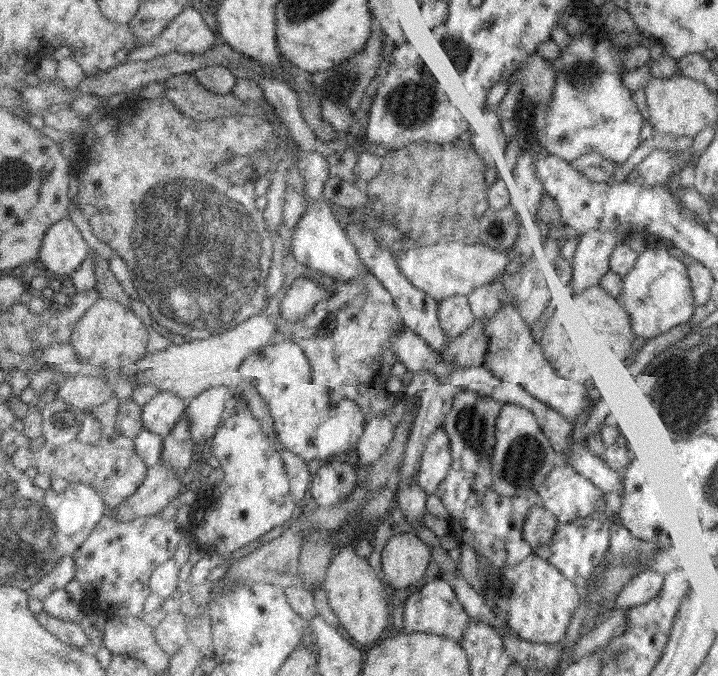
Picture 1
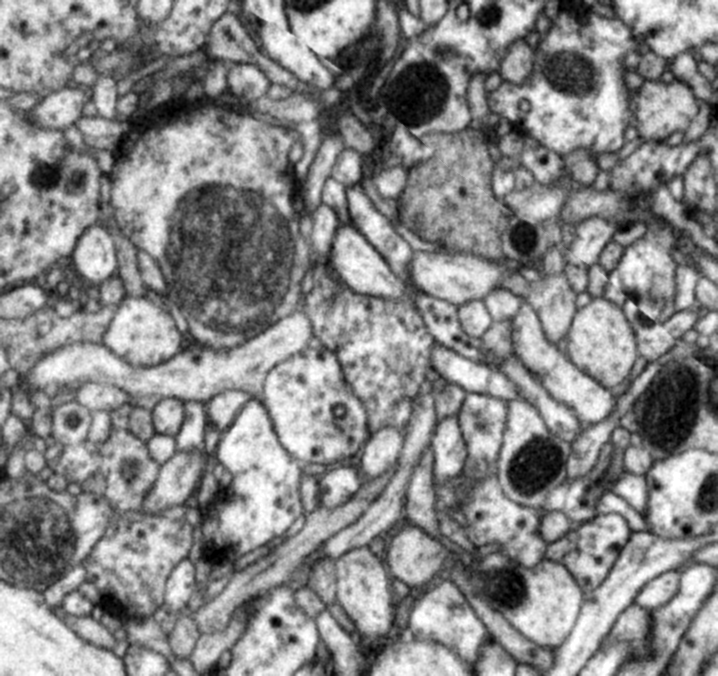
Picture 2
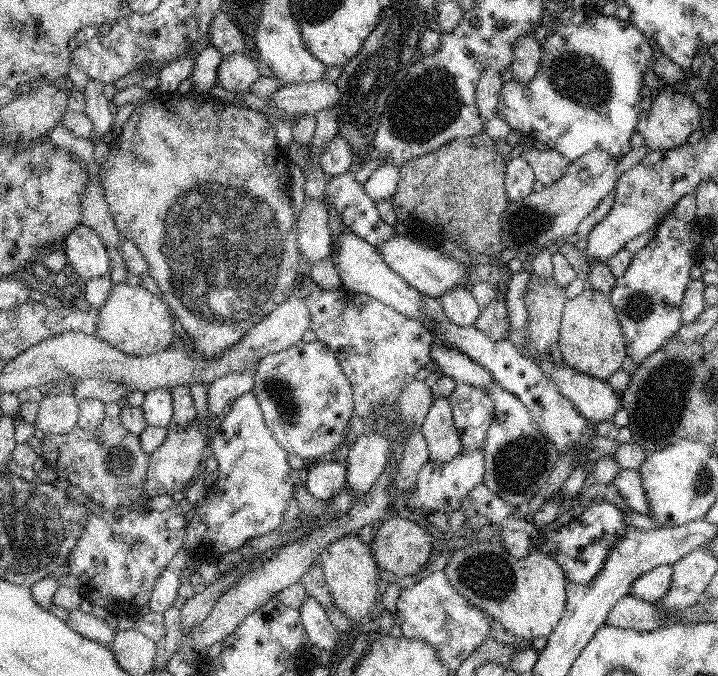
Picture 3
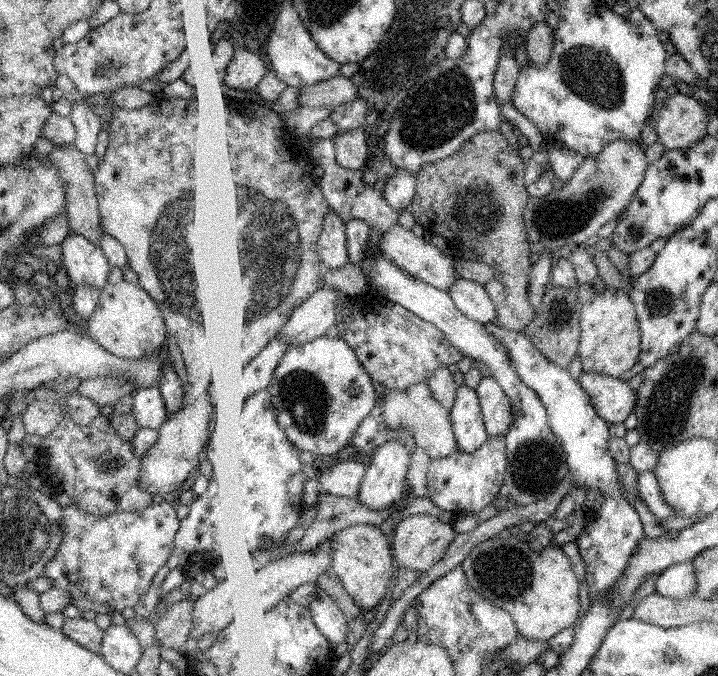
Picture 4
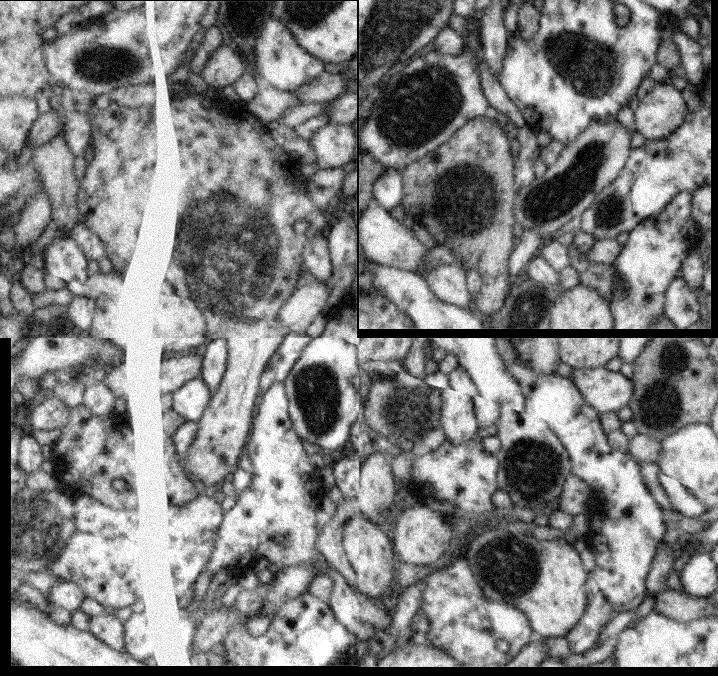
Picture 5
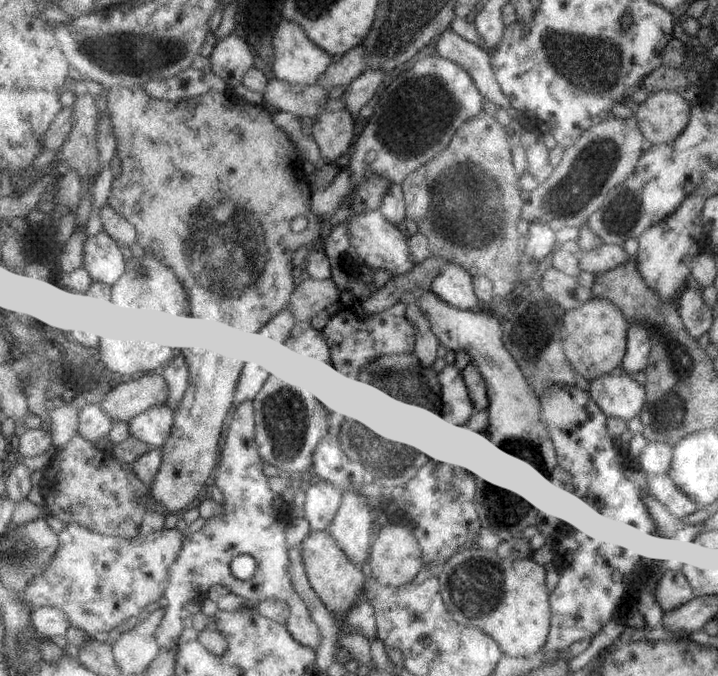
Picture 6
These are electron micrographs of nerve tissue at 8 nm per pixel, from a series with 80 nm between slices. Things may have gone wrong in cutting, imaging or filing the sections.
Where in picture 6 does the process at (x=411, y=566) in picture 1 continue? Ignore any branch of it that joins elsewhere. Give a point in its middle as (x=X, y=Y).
(x=397, y=558)

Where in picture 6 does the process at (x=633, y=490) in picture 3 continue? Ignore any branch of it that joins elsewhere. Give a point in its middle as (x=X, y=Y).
(x=677, y=503)

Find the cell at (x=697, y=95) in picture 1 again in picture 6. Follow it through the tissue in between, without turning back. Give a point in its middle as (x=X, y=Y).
(x=664, y=116)

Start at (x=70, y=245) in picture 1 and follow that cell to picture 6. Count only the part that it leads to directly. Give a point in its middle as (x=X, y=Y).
(x=105, y=260)

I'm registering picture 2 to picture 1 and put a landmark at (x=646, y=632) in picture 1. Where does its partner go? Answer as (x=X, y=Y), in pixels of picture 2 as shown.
(x=658, y=634)

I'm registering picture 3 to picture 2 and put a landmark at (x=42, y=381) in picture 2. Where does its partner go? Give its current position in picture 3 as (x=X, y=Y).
(x=31, y=373)

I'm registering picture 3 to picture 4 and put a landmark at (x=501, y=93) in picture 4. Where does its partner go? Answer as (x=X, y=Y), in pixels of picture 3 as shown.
(x=484, y=95)

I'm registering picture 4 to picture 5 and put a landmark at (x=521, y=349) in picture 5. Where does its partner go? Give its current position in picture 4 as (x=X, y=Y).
(x=543, y=360)

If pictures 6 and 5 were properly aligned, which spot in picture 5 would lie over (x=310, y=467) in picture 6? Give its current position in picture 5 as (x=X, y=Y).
(x=342, y=442)

